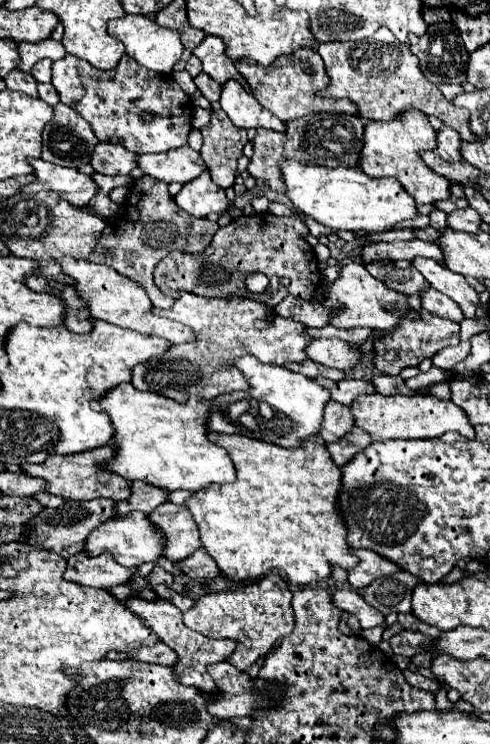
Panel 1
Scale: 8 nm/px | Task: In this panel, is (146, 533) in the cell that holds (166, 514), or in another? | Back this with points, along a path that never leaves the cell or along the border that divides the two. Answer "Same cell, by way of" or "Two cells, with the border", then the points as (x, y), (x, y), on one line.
Two cells, with the border (149, 514), (149, 519), (153, 520), (154, 526), (160, 527), (165, 532), (166, 547), (164, 556)

